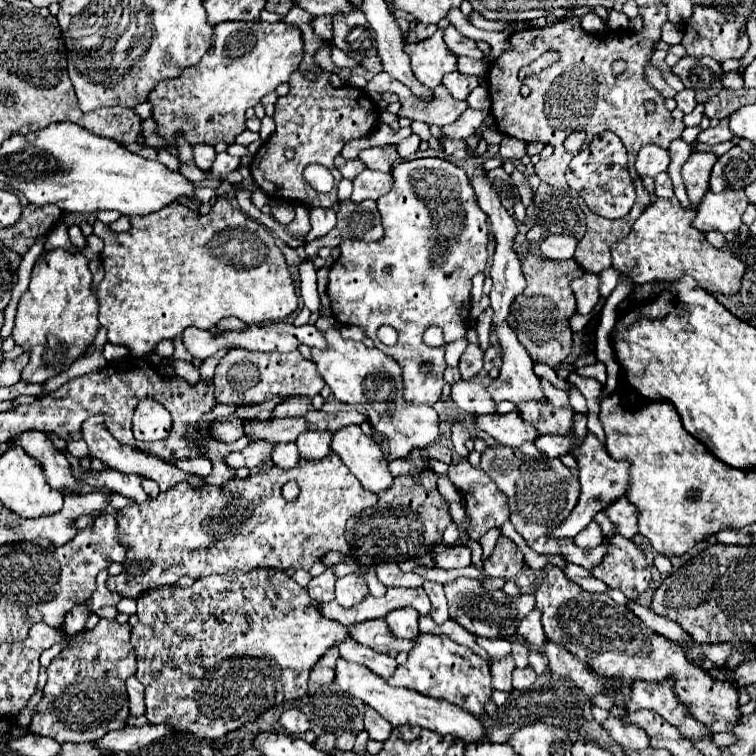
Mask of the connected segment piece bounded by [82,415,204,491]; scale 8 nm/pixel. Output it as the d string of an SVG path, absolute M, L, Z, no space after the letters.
M96 415L96 417L88 417L88 419L82 423L82 439L86 441L88 451L90 451L92 457L104 461L108 467L112 467L112 469L116 469L116 471L136 473L136 475L148 477L148 479L152 479L152 481L158 483L160 491L168 491L168 489L172 489L172 487L178 485L178 483L190 483L190 485L194 485L194 487L204 485L204 479L202 479L202 477L184 473L184 471L176 469L174 465L170 465L170 463L166 463L166 461L162 461L162 459L158 459L158 457L154 457L154 455L148 455L148 453L144 453L144 451L136 449L136 447L128 447L128 445L118 443L118 441L110 435L110 431L102 425L102 419L104 419L104 417Z

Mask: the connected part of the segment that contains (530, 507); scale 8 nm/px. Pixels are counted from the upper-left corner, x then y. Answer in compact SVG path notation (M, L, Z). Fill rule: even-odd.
M524 443L520 449L508 449L504 445L496 445L496 447L486 447L482 451L480 467L484 469L484 473L488 473L488 477L492 477L492 481L496 481L496 485L508 497L510 521L536 553L562 555L566 561L576 563L588 571L592 571L604 559L604 553L608 553L610 539L606 539L606 543L598 545L596 549L580 549L574 545L574 539L548 537L548 533L552 533L552 529L560 525L560 521L564 521L568 513L572 513L580 495L578 477L574 477L560 459L544 457L534 443Z

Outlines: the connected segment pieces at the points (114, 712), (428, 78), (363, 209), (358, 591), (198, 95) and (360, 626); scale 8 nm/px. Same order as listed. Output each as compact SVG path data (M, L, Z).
M100 619L98 625L90 631L84 631L80 635L78 643L72 643L64 647L48 665L46 669L48 681L44 687L44 695L40 703L36 705L36 711L32 715L30 731L34 735L52 737L60 743L84 743L84 741L98 741L104 737L104 733L120 729L126 725L130 707L128 707L128 695L126 695L126 679L130 675L136 675L136 655L130 645L130 625L118 623L116 619Z
M438 29L430 39L406 45L412 69L420 83L434 89L442 83L442 77L456 71L456 55L444 43L444 29Z
M350 199L340 201L338 209L338 225L322 239L316 239L306 245L308 259L318 255L318 249L328 245L336 247L346 239L362 239L362 241L380 241L384 237L384 227L380 225L380 213L376 209L376 201L352 203Z
M352 573L336 581L336 601L342 607L352 607L360 603L364 597L368 597L368 585L364 577Z
M224 21L216 25L212 47L202 57L202 61L194 67L184 69L184 73L176 79L166 79L156 85L150 93L150 103L154 105L154 121L158 123L158 133L170 141L170 147L176 147L174 133L180 129L190 145L208 143L216 145L218 141L234 143L236 135L246 129L246 110L255 107L260 99L274 91L280 83L288 83L290 75L298 69L304 55L304 41L300 29L296 25L288 25L284 21L278 23L262 23L262 21Z
M372 619L372 621L362 621L352 627L348 627L350 635L354 641L376 649L378 653L388 653L390 647L392 651L410 651L416 641L400 641L398 637L392 637L392 631L388 629L388 623L384 619Z

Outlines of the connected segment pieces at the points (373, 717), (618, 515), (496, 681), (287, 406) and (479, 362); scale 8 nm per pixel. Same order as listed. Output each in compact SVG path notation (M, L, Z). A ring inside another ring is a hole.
M366 707L366 715L364 715L364 727L370 735L370 739L374 741L386 741L390 737L390 731L392 731L392 725L380 717L372 707Z
M626 497L614 501L610 505L610 509L606 509L606 515L610 517L610 521L614 521L620 529L620 535L632 539L638 535L638 529L636 529L636 521L638 521L638 509L636 505L632 505Z
M508 655L502 661L492 659L490 661L490 675L492 675L492 687L500 691L512 691L512 671L514 671L514 659Z
M288 397L280 405L276 405L276 409L272 413L274 413L274 417L300 417L300 415L312 411L312 409L314 409L312 399L308 399L308 397Z
M468 343L466 351L464 351L462 357L460 357L460 365L458 365L462 379L464 379L464 381L470 381L472 377L476 377L478 371L482 369L482 365L484 365L484 355L482 355L480 347Z

